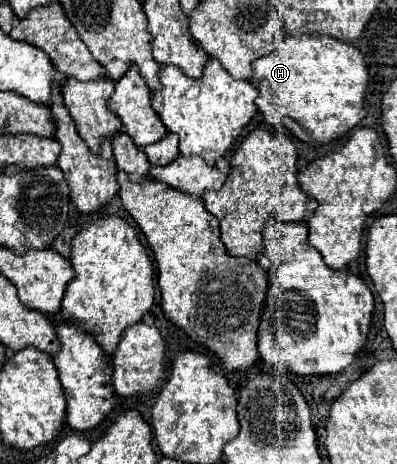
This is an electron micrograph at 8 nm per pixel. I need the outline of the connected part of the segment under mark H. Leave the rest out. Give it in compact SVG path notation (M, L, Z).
M288 35L280 47L260 59L254 59L252 63L252 81L258 83L258 109L264 115L266 121L274 123L274 117L280 119L280 123L298 139L318 145L318 143L330 143L332 139L338 139L346 135L352 127L356 127L364 111L364 91L368 87L368 71L366 63L362 59L362 53L354 45L340 43L332 39L330 35L302 35L292 37Z

